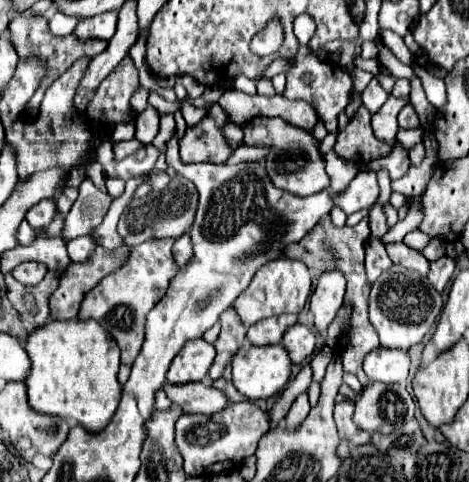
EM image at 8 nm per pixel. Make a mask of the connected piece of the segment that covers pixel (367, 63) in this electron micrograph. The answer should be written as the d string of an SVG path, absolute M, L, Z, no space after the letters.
M355 57L353 63L355 63L355 67L371 72L374 76L379 74L379 65L383 65L378 58L365 60L361 57Z

